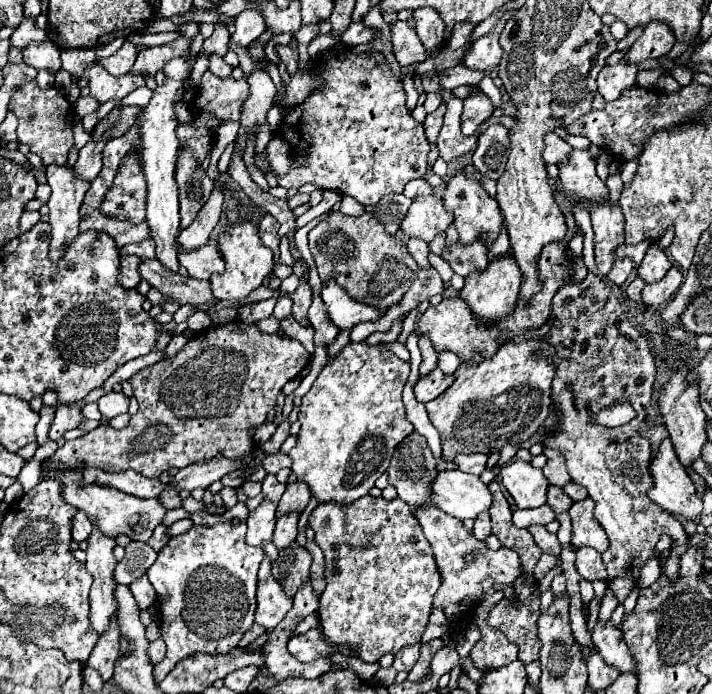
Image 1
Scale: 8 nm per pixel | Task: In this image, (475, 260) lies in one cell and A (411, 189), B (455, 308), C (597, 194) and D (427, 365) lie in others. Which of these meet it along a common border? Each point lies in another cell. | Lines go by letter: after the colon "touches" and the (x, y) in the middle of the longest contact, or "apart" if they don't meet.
A: apart
B: apart
C: apart
D: apart

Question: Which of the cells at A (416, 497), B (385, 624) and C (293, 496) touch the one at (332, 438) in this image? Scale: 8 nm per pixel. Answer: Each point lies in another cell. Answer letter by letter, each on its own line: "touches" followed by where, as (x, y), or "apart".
A: touches (394, 451)
B: touches (344, 502)
C: touches (307, 486)

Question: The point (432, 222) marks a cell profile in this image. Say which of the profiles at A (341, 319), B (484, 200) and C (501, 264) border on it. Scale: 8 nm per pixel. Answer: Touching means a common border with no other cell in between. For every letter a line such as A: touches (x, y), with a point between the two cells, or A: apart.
A: apart
B: touches (447, 208)
C: apart

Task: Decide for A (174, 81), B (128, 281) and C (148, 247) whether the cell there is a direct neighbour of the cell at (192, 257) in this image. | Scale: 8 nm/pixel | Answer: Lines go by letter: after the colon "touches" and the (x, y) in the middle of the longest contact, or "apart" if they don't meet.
A: touches (177, 258)
B: apart
C: apart

